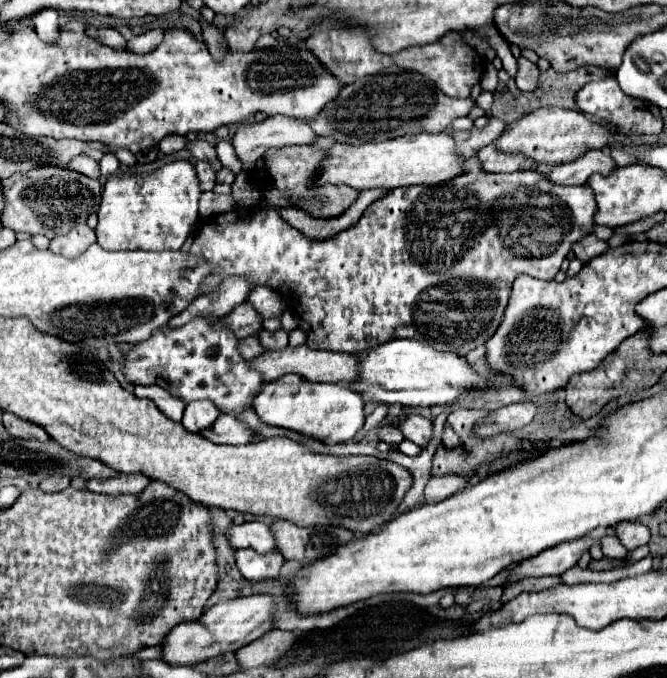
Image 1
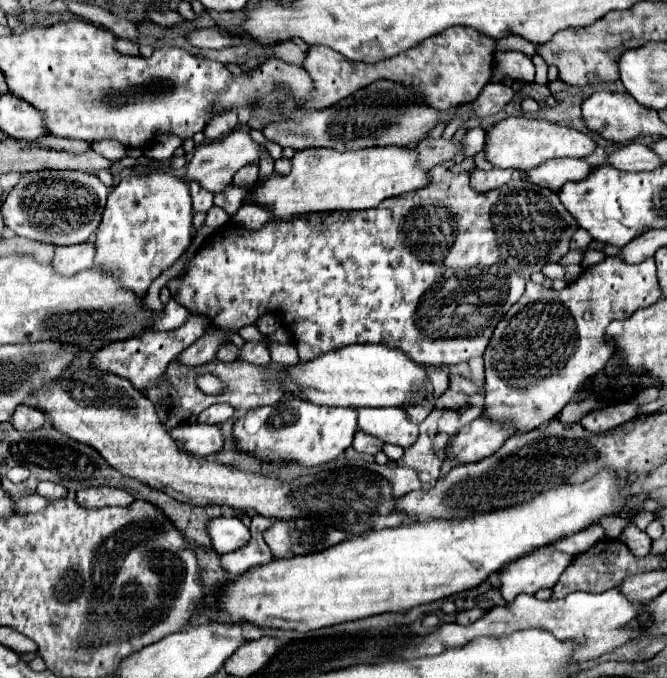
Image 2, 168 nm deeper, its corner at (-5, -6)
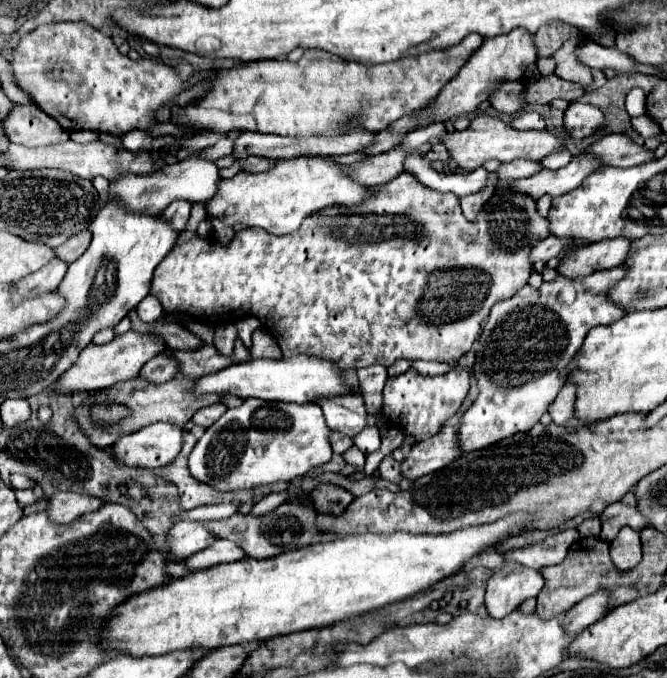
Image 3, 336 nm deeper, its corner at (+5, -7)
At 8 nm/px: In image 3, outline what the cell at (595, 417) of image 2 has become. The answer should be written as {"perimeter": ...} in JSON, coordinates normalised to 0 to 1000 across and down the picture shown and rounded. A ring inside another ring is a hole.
{"perimeter":[[[850,563],[840,575],[840,580],[837,580],[831,590],[831,597],[822,603],[822,609],[831,624],[846,627],[852,618],[862,615],[861,594],[864,587],[864,574],[865,569],[861,565]]]}

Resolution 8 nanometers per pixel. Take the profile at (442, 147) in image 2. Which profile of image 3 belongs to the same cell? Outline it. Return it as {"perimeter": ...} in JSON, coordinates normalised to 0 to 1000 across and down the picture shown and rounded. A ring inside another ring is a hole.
{"perimeter":[[[645,211],[633,214],[621,223],[594,217],[579,226],[549,232],[543,240],[531,240],[531,258],[537,258],[537,264],[543,264],[543,270],[552,270],[552,273],[576,273],[588,261],[594,261],[606,252],[606,235],[612,229],[636,229],[645,223],[645,217],[648,217]]]}

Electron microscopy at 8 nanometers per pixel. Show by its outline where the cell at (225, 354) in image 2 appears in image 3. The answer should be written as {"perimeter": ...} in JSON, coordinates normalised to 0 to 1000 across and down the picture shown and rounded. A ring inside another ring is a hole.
{"perimeter":[[[204,459],[195,462],[198,471],[198,488],[213,488],[213,491],[231,491],[231,494],[243,494],[243,500],[249,500],[249,509],[255,515],[267,515],[267,518],[297,518],[303,512],[303,503],[288,494],[282,485],[261,479],[261,476],[246,476],[246,479],[222,479],[213,476],[204,465]]]}

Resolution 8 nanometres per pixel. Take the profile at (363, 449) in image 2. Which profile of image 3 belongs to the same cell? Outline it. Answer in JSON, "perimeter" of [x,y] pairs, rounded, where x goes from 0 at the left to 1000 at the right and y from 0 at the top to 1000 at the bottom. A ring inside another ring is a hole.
{"perimeter":[[[501,639],[498,645],[498,659],[501,659],[501,668],[519,668],[522,662],[531,659],[531,650],[513,639]]]}

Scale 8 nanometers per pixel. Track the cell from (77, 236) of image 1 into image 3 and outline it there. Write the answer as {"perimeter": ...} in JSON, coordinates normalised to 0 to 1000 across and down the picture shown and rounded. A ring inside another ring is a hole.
{"perimeter":[[[78,382],[72,385],[60,400],[36,409],[27,414],[27,426],[24,435],[57,435],[63,429],[78,429],[87,426],[87,417],[93,414],[93,409],[99,406],[102,388],[93,382]]]}

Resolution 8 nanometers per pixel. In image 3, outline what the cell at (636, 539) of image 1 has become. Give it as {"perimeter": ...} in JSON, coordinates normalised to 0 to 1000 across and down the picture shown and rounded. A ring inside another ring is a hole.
{"perimeter":[[[933,777],[933,783],[924,789],[924,795],[915,801],[915,822],[927,839],[948,839],[963,824],[963,804],[960,804],[960,786]]]}

